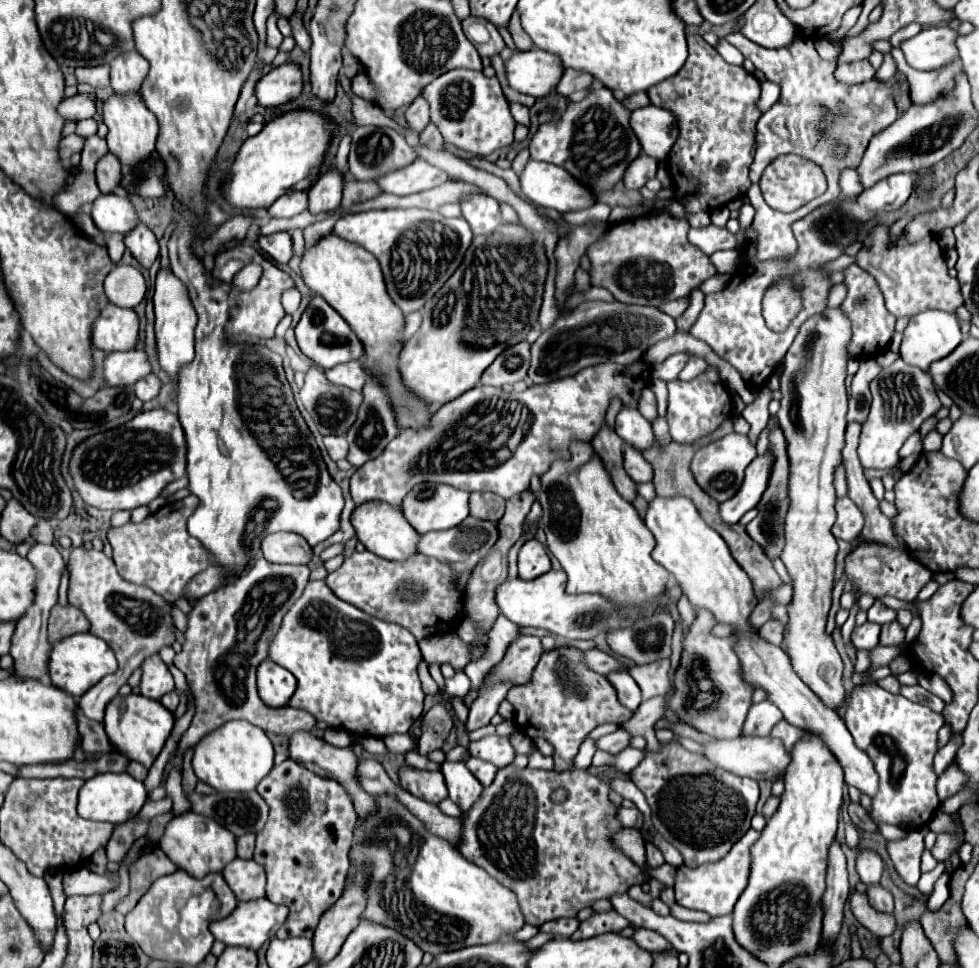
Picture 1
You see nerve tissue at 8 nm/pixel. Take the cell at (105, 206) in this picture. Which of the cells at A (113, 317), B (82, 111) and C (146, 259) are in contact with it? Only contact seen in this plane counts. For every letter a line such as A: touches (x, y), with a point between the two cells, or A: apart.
A: apart
B: apart
C: touches (131, 230)

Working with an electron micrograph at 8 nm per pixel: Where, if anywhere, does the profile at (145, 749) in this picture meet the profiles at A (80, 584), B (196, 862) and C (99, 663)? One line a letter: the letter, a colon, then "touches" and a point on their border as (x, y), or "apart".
A: touches (105, 708)
B: apart
C: apart

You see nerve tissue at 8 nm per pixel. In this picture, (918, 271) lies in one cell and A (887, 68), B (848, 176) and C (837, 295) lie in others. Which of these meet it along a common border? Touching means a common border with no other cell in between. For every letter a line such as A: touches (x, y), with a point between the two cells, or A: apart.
A: apart
B: apart
C: apart

